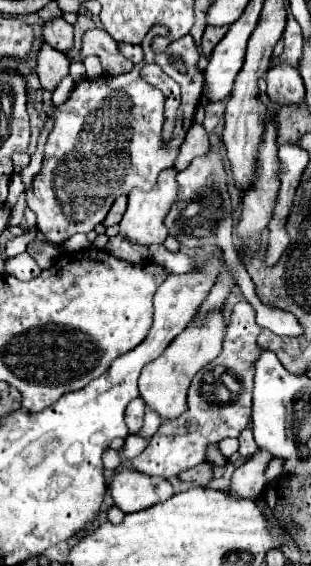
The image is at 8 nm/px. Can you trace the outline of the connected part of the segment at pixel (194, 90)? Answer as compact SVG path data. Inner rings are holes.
M153 26L141 44L145 50L143 64L159 64L165 74L169 74L181 86L181 104L177 110L175 132L167 146L161 144L163 128L163 104L165 96L159 94L155 86L149 86L141 78L141 66L135 66L129 74L117 78L99 78L85 80L75 86L71 98L53 110L53 128L49 132L43 168L35 176L27 194L27 206L37 214L37 226L45 238L53 244L63 244L77 232L91 232L99 222L105 220L115 198L129 194L131 188L151 190L157 182L161 170L171 168L177 150L185 138L183 120L187 118L187 130L193 124L195 108L203 92L203 74L197 68L199 50L191 34L183 36L177 42L171 42L163 52L153 52L151 44L155 36L167 36L165 26ZM179 54L187 62L187 74L177 72L169 64L169 56Z

